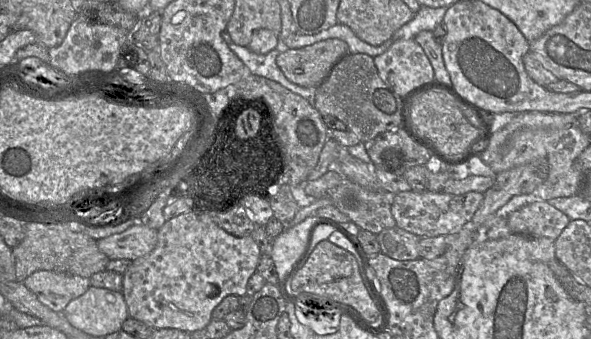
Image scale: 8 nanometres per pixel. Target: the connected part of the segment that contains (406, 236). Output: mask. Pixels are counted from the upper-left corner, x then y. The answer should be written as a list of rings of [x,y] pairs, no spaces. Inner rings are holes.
[[[398,226],[382,230],[377,235],[380,252],[398,261],[419,258],[420,238]]]

